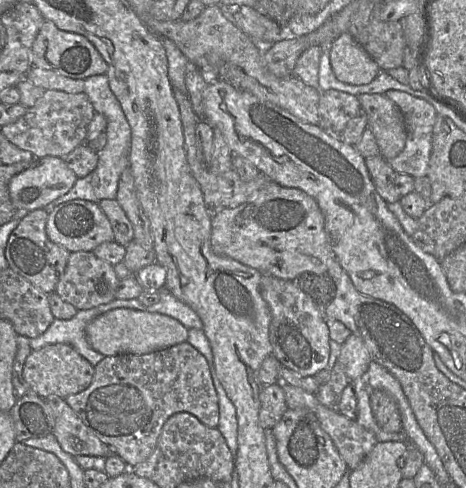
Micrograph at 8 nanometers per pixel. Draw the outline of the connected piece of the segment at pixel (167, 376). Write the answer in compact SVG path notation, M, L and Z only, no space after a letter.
M188 341L148 354L105 356L96 366L91 384L83 391L67 396L65 401L84 425L129 467L146 460L154 451L165 422L172 415L188 412L211 428L219 422L218 395L206 358Z

